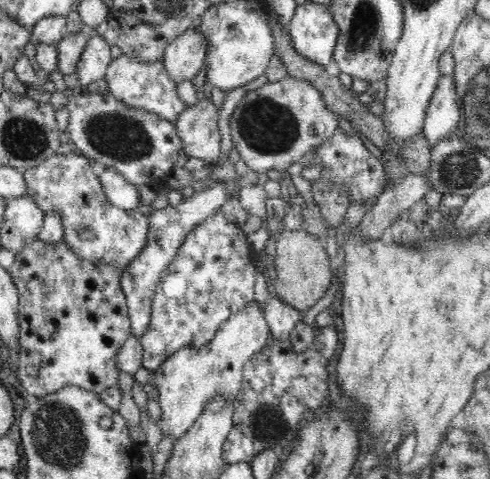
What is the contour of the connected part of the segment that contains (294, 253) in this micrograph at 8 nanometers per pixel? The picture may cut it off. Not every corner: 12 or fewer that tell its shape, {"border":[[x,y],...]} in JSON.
{"border":[[284,230],[271,262],[276,296],[307,311],[332,284],[325,244]]}

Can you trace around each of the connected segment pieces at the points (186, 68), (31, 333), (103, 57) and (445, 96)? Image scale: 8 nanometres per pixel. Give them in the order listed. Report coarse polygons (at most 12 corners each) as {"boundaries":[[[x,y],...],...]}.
{"boundaries":[[[191,28],[166,48],[162,62],[176,84],[205,66],[209,43]],[[36,238],[8,272],[28,394],[116,385],[125,270]],[[97,34],[87,42],[76,68],[80,86],[106,76],[111,47]],[[452,75],[441,76],[423,123],[432,148],[461,116]]]}

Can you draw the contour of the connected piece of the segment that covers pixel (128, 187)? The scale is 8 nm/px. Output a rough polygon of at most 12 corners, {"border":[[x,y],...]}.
{"border":[[106,167],[99,179],[112,205],[140,206],[136,186]]}

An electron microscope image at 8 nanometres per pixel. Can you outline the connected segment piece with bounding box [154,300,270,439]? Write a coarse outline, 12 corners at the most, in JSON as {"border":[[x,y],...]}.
{"border":[[254,300],[154,371],[162,434],[234,399],[270,329]]}

